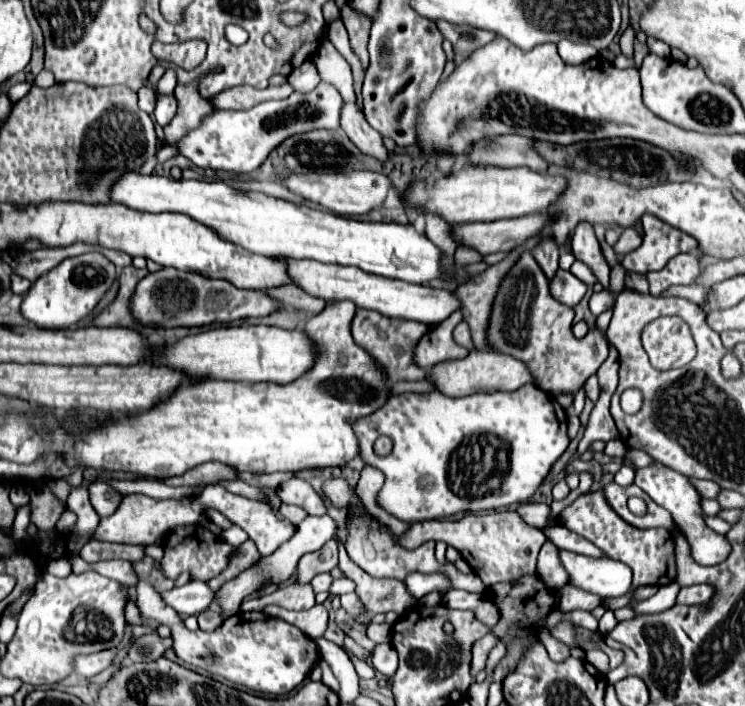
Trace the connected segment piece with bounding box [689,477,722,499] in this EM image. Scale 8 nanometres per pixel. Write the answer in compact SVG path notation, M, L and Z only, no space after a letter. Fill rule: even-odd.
M694 477L689 478L690 482L704 498L715 499L722 488L711 480L701 480Z

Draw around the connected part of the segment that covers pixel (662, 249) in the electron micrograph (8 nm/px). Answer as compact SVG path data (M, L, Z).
M643 216L643 228L645 228L645 238L639 248L626 254L621 261L623 267L628 272L645 274L649 270L661 270L673 256L681 252L699 252L699 242L693 236L687 236L685 232L679 232L679 228L671 228L657 216Z

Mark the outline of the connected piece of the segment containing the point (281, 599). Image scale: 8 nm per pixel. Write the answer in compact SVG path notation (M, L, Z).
M297 580L281 590L275 590L269 596L261 596L261 598L249 598L241 604L241 610L263 610L267 604L277 604L281 608L287 610L307 610L311 606L315 606L315 592L309 584L299 584Z

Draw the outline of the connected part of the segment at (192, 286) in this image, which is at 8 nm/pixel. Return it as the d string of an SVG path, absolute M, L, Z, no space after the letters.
M161 268L149 272L139 280L135 296L131 296L129 310L133 318L145 326L175 328L175 326L209 326L213 322L225 324L241 318L267 316L281 308L279 302L269 298L265 292L239 290L227 280L211 280L195 272L179 272L175 268Z

